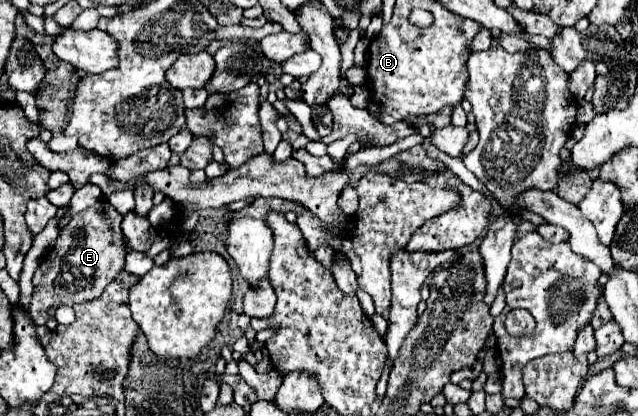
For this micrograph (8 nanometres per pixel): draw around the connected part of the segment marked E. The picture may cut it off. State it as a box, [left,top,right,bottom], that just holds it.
[30,200,126,326]

